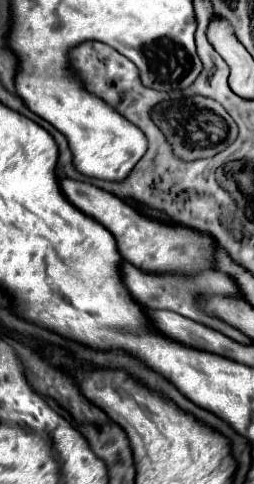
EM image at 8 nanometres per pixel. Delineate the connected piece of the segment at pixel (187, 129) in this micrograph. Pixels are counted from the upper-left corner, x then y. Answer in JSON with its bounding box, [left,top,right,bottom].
[150,95,238,161]

